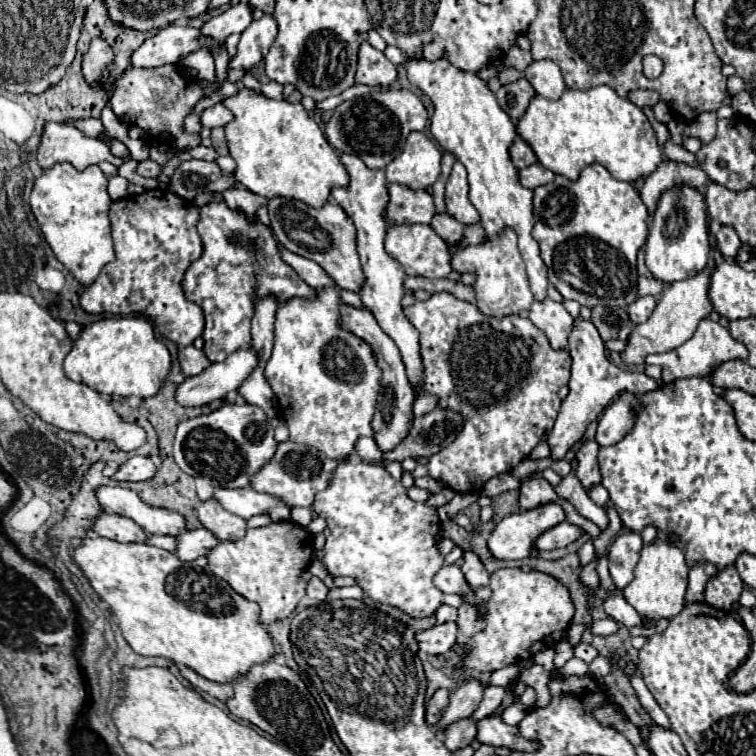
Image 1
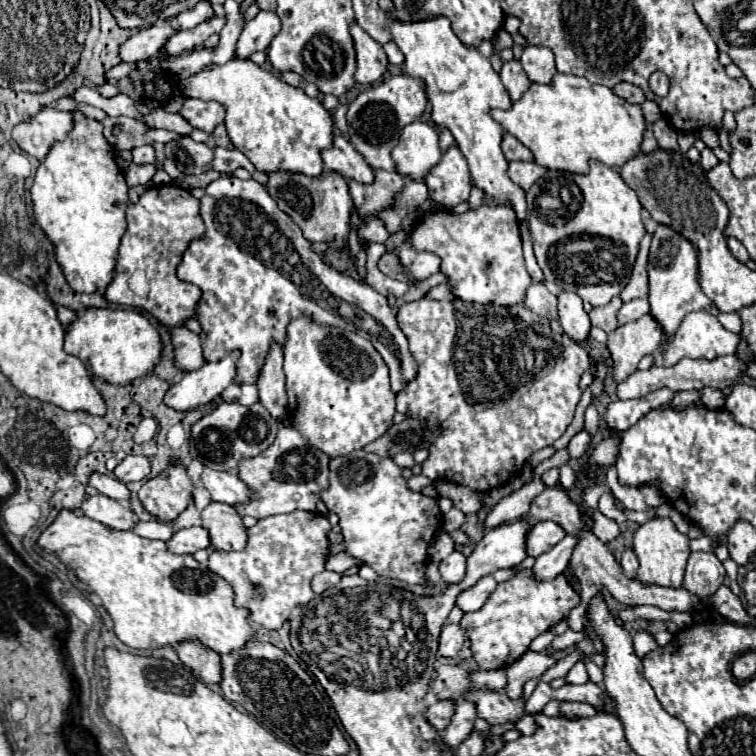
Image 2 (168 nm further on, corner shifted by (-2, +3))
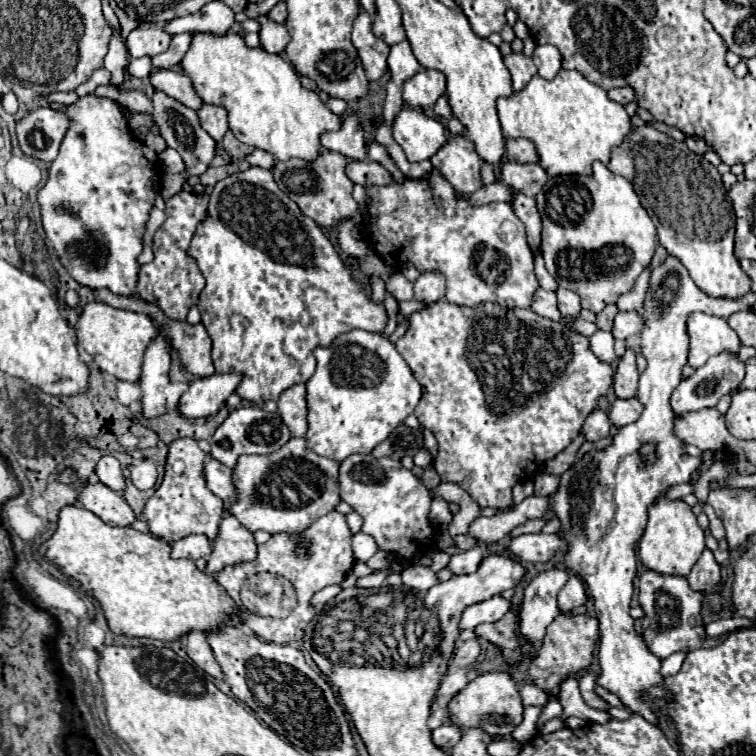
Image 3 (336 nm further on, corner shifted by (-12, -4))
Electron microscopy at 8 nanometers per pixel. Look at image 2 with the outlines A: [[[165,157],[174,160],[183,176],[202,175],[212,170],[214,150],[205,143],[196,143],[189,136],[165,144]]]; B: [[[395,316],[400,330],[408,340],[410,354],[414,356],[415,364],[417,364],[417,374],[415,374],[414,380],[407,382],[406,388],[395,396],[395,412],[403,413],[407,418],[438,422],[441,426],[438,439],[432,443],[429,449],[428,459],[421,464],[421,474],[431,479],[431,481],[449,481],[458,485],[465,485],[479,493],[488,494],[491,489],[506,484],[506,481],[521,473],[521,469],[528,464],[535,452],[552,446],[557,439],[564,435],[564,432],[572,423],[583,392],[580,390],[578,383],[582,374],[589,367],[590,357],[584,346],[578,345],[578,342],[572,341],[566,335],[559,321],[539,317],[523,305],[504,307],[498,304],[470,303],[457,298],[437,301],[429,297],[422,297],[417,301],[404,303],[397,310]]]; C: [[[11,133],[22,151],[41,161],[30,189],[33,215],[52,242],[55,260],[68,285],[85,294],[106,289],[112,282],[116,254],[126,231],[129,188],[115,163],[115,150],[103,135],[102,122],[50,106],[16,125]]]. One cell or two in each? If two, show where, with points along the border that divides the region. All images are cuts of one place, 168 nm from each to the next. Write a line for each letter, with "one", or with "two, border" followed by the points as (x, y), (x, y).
A: one
B: one
C: two, border (73, 113), (73, 127), (62, 140), (59, 140), (48, 151), (41, 161)

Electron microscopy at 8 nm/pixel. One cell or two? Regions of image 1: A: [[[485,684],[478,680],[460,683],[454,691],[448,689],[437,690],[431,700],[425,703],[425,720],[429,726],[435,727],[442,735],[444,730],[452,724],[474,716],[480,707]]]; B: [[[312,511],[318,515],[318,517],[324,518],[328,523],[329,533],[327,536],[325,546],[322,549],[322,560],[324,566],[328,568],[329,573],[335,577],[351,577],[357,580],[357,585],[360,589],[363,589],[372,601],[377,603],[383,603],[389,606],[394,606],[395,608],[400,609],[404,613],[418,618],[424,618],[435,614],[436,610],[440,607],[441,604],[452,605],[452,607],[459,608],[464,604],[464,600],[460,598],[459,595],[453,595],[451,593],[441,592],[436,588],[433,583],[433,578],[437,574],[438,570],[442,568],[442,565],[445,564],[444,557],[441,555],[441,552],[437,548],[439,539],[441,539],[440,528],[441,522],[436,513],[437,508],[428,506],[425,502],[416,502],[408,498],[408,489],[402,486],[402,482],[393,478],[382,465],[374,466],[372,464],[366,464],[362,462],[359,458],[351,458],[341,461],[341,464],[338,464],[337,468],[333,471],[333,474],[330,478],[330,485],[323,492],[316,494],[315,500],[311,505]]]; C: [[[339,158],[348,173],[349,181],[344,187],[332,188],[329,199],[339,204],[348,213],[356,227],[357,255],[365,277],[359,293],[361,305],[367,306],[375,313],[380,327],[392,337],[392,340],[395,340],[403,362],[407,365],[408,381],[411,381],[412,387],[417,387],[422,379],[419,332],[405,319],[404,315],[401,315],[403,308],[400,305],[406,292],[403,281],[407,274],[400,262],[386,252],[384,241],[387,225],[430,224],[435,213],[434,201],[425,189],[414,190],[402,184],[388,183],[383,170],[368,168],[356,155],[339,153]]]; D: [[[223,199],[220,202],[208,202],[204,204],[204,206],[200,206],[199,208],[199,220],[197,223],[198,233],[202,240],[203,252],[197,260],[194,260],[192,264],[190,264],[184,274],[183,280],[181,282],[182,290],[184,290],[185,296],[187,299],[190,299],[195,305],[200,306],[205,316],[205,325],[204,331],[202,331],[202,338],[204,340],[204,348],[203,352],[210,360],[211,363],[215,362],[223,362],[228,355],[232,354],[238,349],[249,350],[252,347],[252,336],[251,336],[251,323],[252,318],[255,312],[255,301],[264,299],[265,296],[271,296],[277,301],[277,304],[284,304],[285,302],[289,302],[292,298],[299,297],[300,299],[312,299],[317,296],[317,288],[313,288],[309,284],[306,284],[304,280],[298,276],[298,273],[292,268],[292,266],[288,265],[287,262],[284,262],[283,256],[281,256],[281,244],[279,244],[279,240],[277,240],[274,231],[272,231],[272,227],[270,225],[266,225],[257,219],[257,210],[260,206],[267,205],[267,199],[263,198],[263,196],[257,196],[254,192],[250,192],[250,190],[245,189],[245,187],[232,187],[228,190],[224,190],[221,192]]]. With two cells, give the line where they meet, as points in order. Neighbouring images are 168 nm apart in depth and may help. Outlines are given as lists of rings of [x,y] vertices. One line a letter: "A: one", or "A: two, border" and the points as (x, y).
A: two, border (450, 691), (448, 703), (436, 727)
B: one
C: two, border (388, 183), (388, 199), (383, 212), (383, 217), (387, 224)
D: two, border (223, 198), (232, 207), (240, 209), (251, 219), (256, 219)

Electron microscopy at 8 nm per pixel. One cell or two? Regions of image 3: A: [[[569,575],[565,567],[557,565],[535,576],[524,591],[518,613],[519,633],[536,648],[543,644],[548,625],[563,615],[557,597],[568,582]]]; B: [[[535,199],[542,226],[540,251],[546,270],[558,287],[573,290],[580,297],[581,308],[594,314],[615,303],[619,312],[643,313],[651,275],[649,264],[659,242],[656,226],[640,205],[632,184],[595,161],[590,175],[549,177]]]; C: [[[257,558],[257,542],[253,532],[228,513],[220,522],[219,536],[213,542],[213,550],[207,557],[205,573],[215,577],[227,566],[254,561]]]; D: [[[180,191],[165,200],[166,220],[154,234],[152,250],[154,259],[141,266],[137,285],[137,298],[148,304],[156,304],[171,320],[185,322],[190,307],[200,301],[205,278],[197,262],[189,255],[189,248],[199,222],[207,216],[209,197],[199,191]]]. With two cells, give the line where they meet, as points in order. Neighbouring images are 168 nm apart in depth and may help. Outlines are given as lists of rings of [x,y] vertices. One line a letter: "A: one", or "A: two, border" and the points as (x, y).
A: one
B: two, border (648, 267), (637, 276), (631, 289), (614, 302)
C: one
D: one

